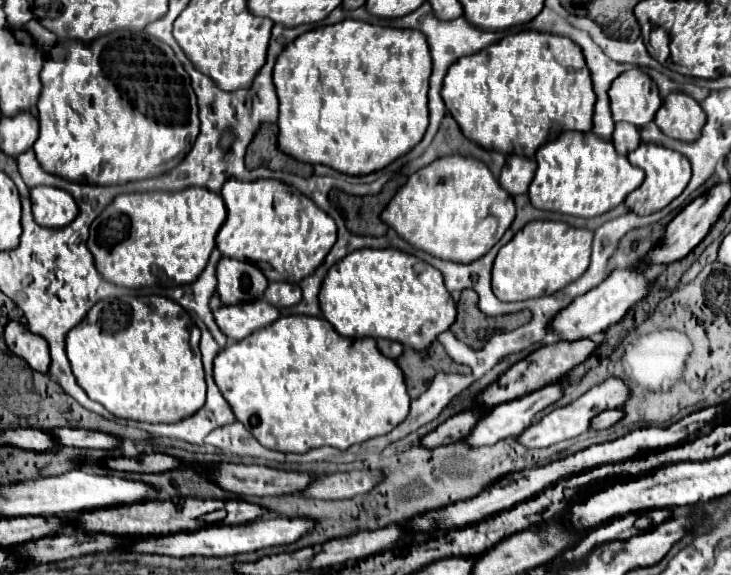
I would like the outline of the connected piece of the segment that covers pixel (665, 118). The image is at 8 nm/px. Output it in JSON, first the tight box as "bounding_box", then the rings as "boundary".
{"bounding_box":[654,93,706,141],"boundary":[[[670,93],[656,113],[654,123],[672,139],[696,141],[706,125],[706,113],[690,95]]]}

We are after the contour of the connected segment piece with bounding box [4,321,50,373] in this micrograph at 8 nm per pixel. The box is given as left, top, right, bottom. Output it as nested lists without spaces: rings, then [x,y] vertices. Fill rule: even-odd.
[[[10,321],[4,333],[6,333],[6,345],[14,355],[22,357],[34,371],[48,373],[50,353],[44,337],[28,331],[18,321]]]

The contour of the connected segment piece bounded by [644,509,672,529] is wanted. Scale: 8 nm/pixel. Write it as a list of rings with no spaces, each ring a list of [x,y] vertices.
[[[652,509],[652,511],[646,511],[644,515],[648,515],[648,517],[654,521],[654,523],[650,525],[650,529],[652,529],[652,527],[664,523],[666,519],[670,519],[670,517],[672,517],[672,509]]]

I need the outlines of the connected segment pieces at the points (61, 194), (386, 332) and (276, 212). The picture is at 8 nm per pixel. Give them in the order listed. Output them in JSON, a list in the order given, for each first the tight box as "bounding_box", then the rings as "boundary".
[{"bounding_box":[30,187,78,227],"boundary":[[[34,187],[30,189],[32,213],[42,227],[66,227],[78,215],[74,197],[58,187]]]},{"bounding_box":[318,249,456,351],"boundary":[[[358,249],[346,255],[342,261],[330,267],[328,275],[322,281],[318,301],[322,317],[332,323],[336,333],[348,339],[384,337],[416,351],[426,349],[440,333],[450,329],[450,325],[456,321],[456,305],[444,287],[442,273],[432,265],[416,259],[414,255],[402,253],[398,249]]]},{"bounding_box":[216,179,336,283],"boundary":[[[228,179],[222,187],[228,217],[216,235],[222,257],[248,261],[260,267],[268,281],[300,283],[322,265],[336,243],[336,223],[292,185],[278,179],[238,181]]]}]

